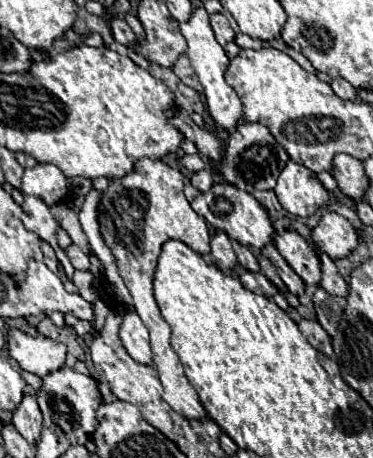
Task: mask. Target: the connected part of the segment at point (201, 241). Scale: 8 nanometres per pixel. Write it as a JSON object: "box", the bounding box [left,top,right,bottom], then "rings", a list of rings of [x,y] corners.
{"box":[99,157,209,419],"rings":[[[147,157],[139,159],[131,173],[127,173],[121,179],[115,179],[109,185],[109,189],[103,193],[103,201],[99,205],[99,221],[101,221],[103,239],[117,259],[119,275],[133,297],[135,311],[141,317],[143,325],[149,329],[155,369],[165,389],[163,399],[169,403],[173,411],[177,411],[187,419],[205,419],[207,411],[203,409],[197,391],[187,381],[179,357],[169,345],[171,329],[161,317],[153,297],[153,273],[155,273],[161,245],[167,239],[179,239],[201,255],[209,253],[207,221],[205,217],[197,215],[191,209],[189,201],[185,199],[181,171],[169,167],[163,161],[153,161]]]}

